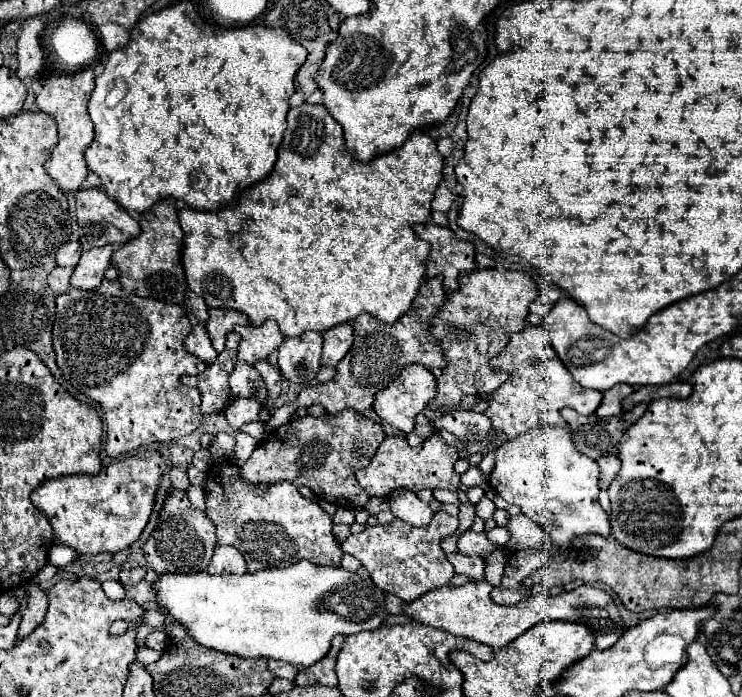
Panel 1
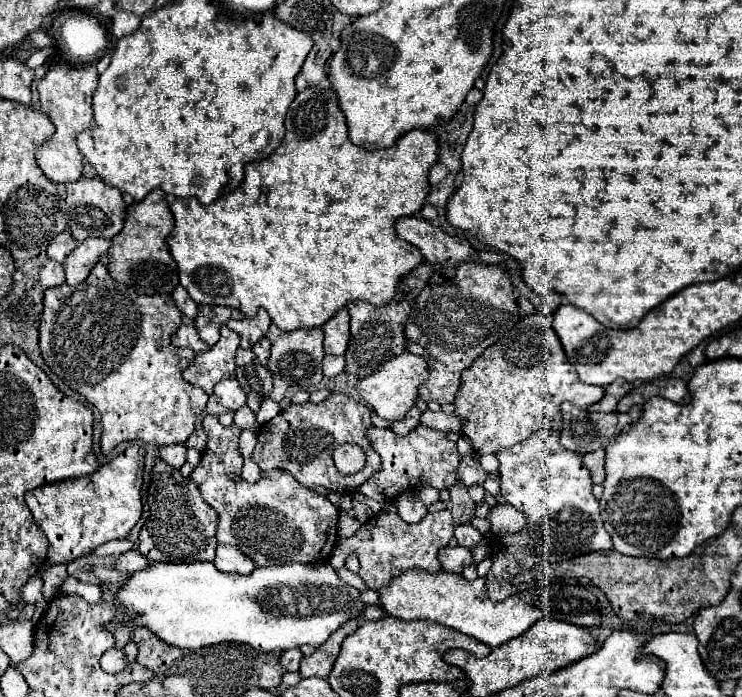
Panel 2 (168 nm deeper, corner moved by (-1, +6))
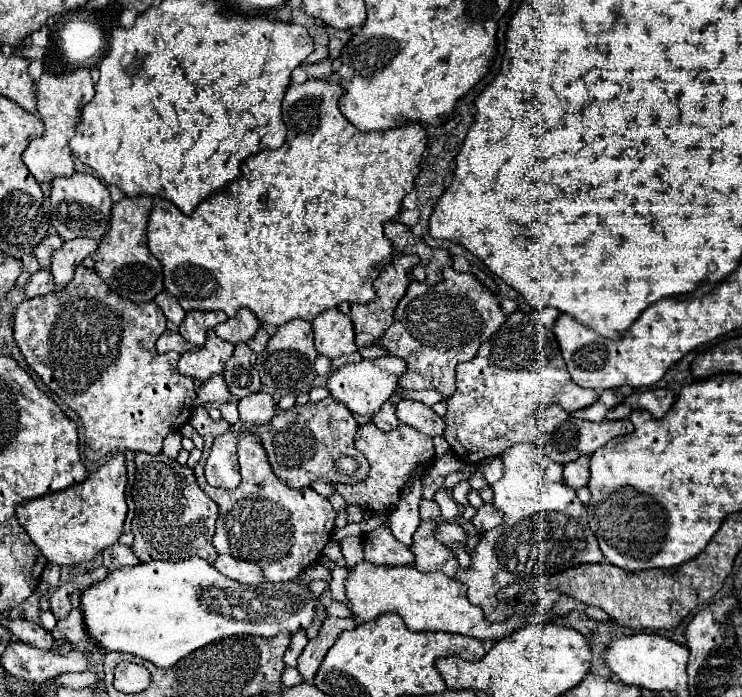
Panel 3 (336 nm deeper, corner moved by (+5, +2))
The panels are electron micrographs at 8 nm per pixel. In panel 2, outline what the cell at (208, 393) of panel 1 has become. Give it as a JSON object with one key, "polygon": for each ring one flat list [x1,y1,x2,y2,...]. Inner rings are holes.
{"polygon":[[226,325,220,327,220,341,210,347,208,351,196,353,194,361,184,369,184,379,192,385,202,387,206,393,212,393,214,385,226,377,234,375,234,355,240,345,238,333,228,329]]}

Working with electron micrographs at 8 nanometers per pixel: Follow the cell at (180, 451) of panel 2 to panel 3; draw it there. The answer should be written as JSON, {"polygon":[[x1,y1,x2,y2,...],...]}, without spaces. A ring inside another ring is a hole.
{"polygon":[[180,431,170,433,170,435,164,439,162,453,168,455,168,457,172,457,172,459,176,459,178,453,180,453,180,449,182,449,182,435,180,435]]}

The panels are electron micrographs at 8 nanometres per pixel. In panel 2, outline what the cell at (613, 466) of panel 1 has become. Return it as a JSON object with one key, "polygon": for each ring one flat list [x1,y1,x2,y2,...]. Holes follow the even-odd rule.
{"polygon":[[604,449,582,455,582,463,586,463,586,469,590,471,594,483,604,481]]}

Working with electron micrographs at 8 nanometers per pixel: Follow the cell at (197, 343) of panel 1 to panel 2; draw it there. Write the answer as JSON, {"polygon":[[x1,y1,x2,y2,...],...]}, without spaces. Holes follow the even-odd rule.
{"polygon":[[180,325,180,329,170,337,170,341,172,341,172,345,176,345,176,347,190,347,194,353,210,349,210,347,198,337,194,325]]}

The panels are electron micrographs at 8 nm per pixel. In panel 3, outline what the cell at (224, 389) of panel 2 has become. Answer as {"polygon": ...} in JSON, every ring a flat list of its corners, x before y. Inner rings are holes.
{"polygon":[[216,375,216,377,210,377,210,381,200,385,200,393,196,397,196,405,204,405,204,403,224,405,224,403,230,401,230,397,232,397,232,393,228,391,224,377]]}

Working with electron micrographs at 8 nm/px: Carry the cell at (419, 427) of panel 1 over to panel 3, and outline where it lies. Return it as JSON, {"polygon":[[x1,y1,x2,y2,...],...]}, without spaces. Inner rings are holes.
{"polygon":[[386,401,384,403,384,409,380,409,382,413,376,413,376,417,372,417,372,421,376,423,378,429,382,431,390,431,390,429,396,429,400,425,400,421,396,419,396,405]]}

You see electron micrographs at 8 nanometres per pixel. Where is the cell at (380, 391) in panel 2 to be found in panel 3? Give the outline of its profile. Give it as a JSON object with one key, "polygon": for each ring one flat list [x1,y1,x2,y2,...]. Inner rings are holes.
{"polygon":[[380,357,380,359,374,359,374,361,370,361,370,359,358,361,358,363,344,365,344,367,336,369,328,379,328,391,332,393,332,397,336,401,342,401,352,413,372,417,380,411,380,407,396,391,398,381,400,381,400,377,404,375,406,369,408,369,408,365,400,357]]}

